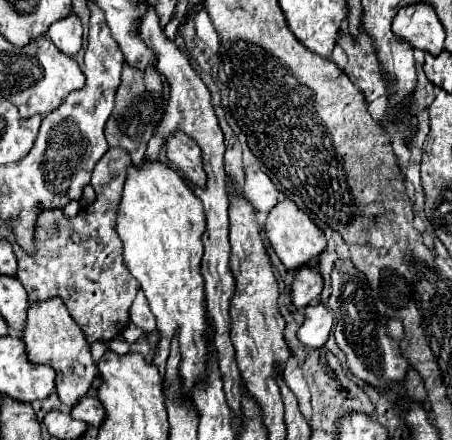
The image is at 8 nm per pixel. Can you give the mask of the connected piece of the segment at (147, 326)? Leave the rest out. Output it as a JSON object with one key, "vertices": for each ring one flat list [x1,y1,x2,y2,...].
{"vertices":[[139,289,130,309,130,321,144,332,156,329,156,321,148,306,147,299]]}

